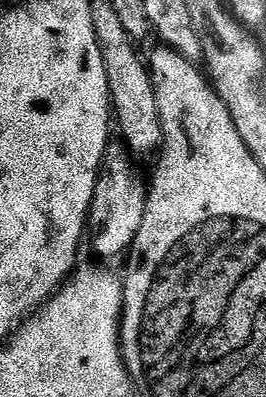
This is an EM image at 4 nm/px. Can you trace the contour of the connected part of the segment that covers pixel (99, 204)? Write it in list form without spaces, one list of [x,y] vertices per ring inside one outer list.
[[[109,146],[104,154],[104,163],[100,167],[100,176],[94,189],[92,204],[88,210],[90,231],[96,236],[92,243],[104,259],[116,259],[119,255],[127,256],[132,250],[132,243],[142,229],[142,217],[146,217],[148,187],[146,179],[136,172],[133,156],[123,146]]]

